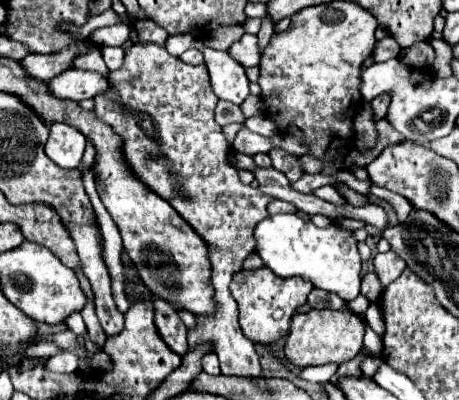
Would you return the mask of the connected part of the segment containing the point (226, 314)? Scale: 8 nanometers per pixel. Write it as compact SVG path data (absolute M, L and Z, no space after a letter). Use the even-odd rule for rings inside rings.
M133 45L125 51L125 63L121 69L109 73L111 89L103 95L95 97L95 113L99 119L109 123L115 133L123 137L123 149L125 159L133 167L135 175L159 197L169 201L169 205L191 225L191 229L207 243L209 247L209 263L211 263L211 283L215 289L215 313L211 315L195 315L197 325L189 329L187 339L189 345L195 347L201 341L209 341L215 347L215 353L221 361L221 373L223 375L237 375L237 377L249 377L259 379L265 377L263 369L259 365L259 355L255 351L255 345L245 339L241 333L239 321L237 321L237 303L231 297L229 283L235 273L243 269L245 257L249 257L255 251L255 225L263 221L263 217L269 217L267 205L269 199L265 193L259 193L259 189L253 189L251 185L241 183L239 173L235 167L227 163L229 147L221 133L221 127L213 119L213 111L217 105L217 97L211 91L209 85L209 73L205 65L187 65L181 59L167 53L163 45Z

